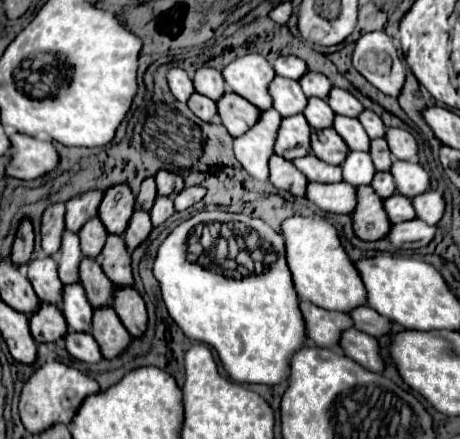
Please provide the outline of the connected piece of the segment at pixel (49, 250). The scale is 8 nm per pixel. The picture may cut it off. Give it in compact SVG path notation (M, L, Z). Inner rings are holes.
M64 204L48 206L48 210L42 216L42 250L48 256L54 256L60 252L60 242L64 234Z

